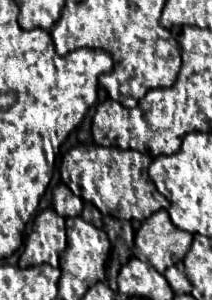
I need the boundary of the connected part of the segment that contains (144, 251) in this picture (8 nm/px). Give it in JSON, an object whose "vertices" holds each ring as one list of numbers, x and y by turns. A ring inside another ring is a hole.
{"vertices":[[158,210,142,222,140,230,135,232,134,244,135,257,164,274,166,268,186,256,192,244,192,234,178,230,170,222,166,210]]}

